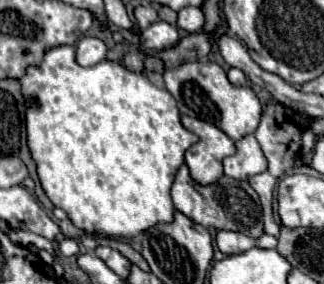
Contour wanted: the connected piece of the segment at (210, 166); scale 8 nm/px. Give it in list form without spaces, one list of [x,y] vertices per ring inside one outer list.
[[[181,116],[181,124],[199,136],[199,142],[185,154],[191,178],[197,184],[217,182],[223,176],[223,158],[235,154],[235,142],[223,130],[199,118]]]

